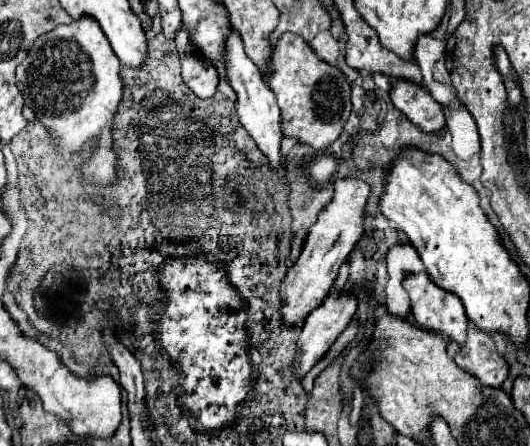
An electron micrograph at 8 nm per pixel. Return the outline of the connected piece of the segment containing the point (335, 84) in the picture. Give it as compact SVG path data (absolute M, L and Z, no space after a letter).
M289 32L281 36L269 66L271 72L267 76L267 84L275 92L281 108L283 134L297 138L315 150L331 146L343 132L343 126L351 114L351 88L343 72L337 66L317 58L309 42Z

